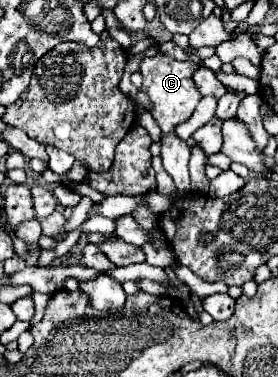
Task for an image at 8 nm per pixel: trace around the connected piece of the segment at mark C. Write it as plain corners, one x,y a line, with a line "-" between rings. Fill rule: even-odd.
158,52
152,58
142,60
142,64
140,64
140,74
144,76
142,90
154,102
152,116
158,122
158,126
162,128
162,132
172,132
178,124
186,122
192,116
192,112
196,110
196,106
202,98
200,92
196,90
196,84
192,82
192,72
196,68
198,68
198,64
194,64
194,62
178,62
162,52

